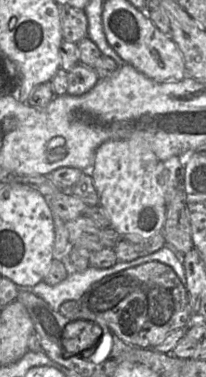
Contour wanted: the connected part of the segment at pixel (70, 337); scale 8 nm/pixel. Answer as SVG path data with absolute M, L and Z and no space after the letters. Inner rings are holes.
M74 320L68 323L62 333L61 343L64 351L71 356L91 349L100 339L100 326L89 320Z

